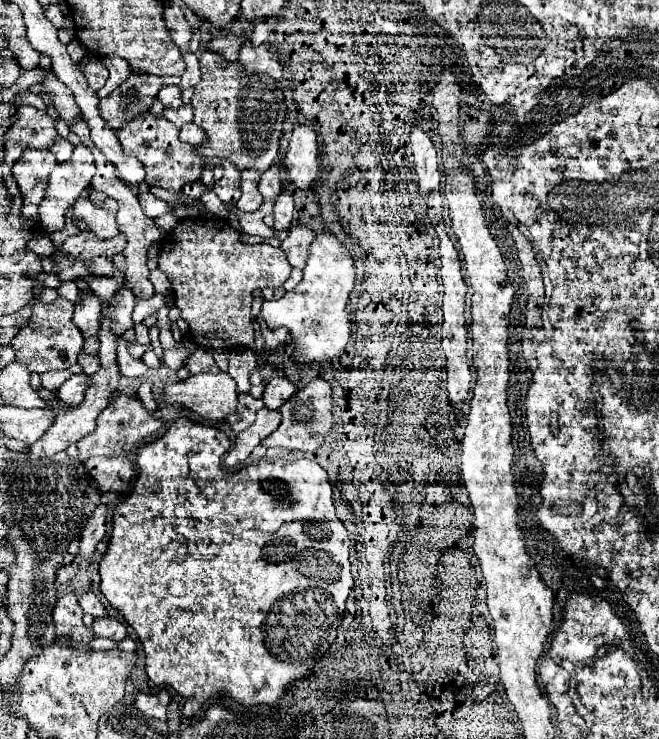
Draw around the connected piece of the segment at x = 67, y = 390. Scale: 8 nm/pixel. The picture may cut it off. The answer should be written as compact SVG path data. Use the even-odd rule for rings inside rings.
M73 374L69 380L61 384L61 388L57 390L57 398L67 404L77 406L81 404L89 386L91 386L91 378L87 374Z

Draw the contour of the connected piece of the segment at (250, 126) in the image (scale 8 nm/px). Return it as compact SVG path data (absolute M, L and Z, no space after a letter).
M203 52L199 64L201 80L191 98L195 110L193 124L205 130L209 144L197 148L197 152L209 158L227 158L239 170L253 168L265 172L277 158L287 112L279 82L271 76L247 76L239 62L227 62L215 52Z

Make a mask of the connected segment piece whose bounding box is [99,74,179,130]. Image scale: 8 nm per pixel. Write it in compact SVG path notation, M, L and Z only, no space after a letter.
M133 74L111 96L101 98L99 112L101 118L113 128L119 130L131 118L149 110L157 92L167 84L179 84L179 76L151 76L151 74Z

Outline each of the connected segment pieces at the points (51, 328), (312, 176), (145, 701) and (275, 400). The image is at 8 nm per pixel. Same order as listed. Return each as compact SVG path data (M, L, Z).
M57 298L53 304L37 302L33 306L29 324L19 330L19 334L11 340L11 346L17 352L17 360L23 362L29 372L43 374L49 370L65 370L77 364L77 356L83 350L83 336L73 324L73 302L65 298Z
M297 124L291 132L287 152L283 156L287 180L301 190L311 190L313 182L319 180L319 146L317 134L311 126Z
M162 689L159 694L143 694L143 692L137 692L137 696L135 696L135 708L139 712L143 712L145 716L166 721L167 705L170 699L171 697L165 689Z
M273 376L263 392L263 402L267 408L273 408L277 410L283 402L287 402L293 394L297 392L297 386L287 380L285 376Z

